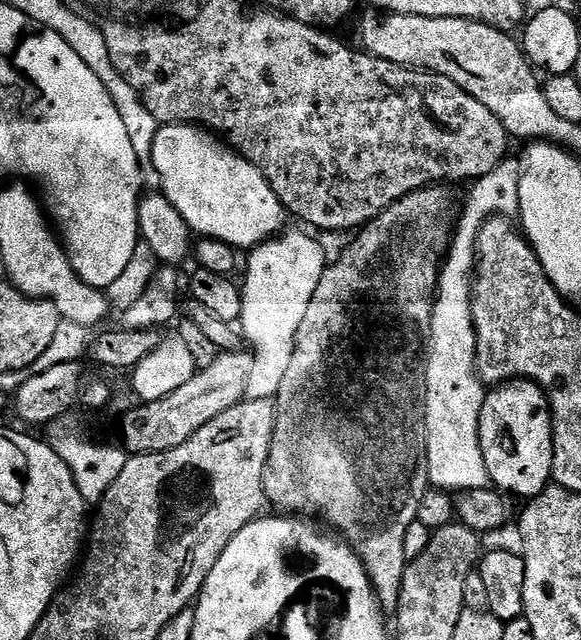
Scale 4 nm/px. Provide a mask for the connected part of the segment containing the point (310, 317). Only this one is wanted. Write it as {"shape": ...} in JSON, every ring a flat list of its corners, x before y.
{"shape":[[439,184,436,186,427,186,425,190,418,190,415,193,401,198,396,204,389,206,385,212,378,218,373,218,371,222,367,222,353,235,354,243,339,256,338,259,333,259,332,264,327,265,326,270,322,274,320,284,316,286,316,292,312,296,312,300,308,304,308,312,304,314,304,324,300,324,300,328,296,334,294,341,294,351,292,352,292,364,288,364,288,373,284,376,284,384,280,384,276,395,276,405,278,407,278,415,276,416,276,428,272,436,272,448,268,452,268,464,264,468,264,492,266,493,267,503,272,507,275,506,275,511,281,512,286,516,311,516,310,514,319,514,322,518,331,518,338,525,337,533,349,544,358,554,359,560,364,564,364,568,368,572,370,582,374,586,374,590,378,594,378,602,382,605,383,611,394,612,398,609,398,601,400,600,400,588,404,580,404,572,408,565,408,559,404,552,404,536,408,536,408,528,415,526,418,520,418,509,420,508,420,500,424,496,424,492,430,486,430,473,428,472,428,452,426,451,426,360,424,357,424,347,428,342,430,333,430,321,432,320,432,312,434,311,434,299,438,297,438,275,442,268,442,263,446,257,448,247,452,241,452,231,456,226,456,208,454,212,454,198,449,194,445,185]]}

